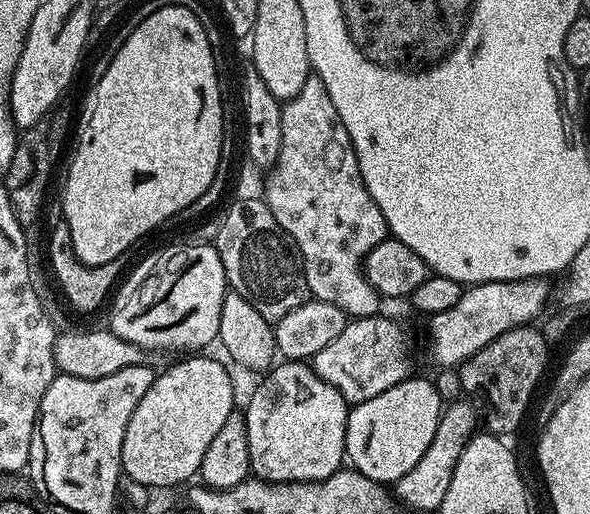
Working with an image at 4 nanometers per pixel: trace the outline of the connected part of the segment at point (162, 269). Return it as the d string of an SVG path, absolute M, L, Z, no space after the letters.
M193 242L188 249L179 249L175 253L171 253L171 251L161 253L159 250L152 252L151 256L144 257L135 268L133 265L125 279L117 285L112 296L112 303L109 305L109 308L111 307L109 331L132 342L147 353L194 354L199 350L209 349L206 347L210 343L213 345L218 339L220 310L224 306L224 298L228 291L220 254L210 242L206 242L206 244Z

